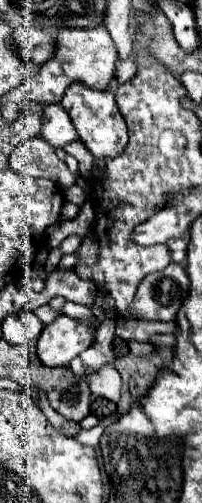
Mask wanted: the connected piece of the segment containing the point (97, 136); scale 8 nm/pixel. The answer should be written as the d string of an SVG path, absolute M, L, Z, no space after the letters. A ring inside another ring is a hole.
M72 82L68 86L68 90L64 92L62 106L70 114L74 126L78 130L78 138L96 158L118 156L122 152L122 148L128 144L126 122L122 120L122 114L118 112L114 94L108 88L106 90L94 90L94 88L84 86L82 82Z

